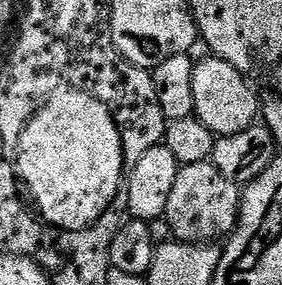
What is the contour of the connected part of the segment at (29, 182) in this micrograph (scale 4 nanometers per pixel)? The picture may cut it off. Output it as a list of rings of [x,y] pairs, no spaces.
[[[69,87],[51,92],[18,144],[17,178],[34,196],[41,220],[55,230],[92,226],[124,185],[121,133],[111,106],[96,98],[93,92]]]

